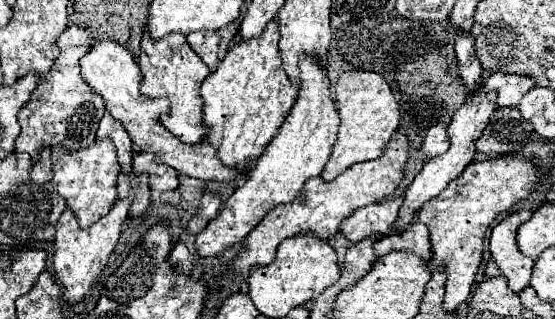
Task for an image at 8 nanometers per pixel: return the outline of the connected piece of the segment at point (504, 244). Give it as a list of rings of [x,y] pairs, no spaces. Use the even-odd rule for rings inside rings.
[[[519,211],[509,215],[493,229],[491,241],[489,241],[489,251],[495,263],[499,265],[499,269],[503,271],[503,275],[507,277],[513,293],[521,293],[529,285],[529,277],[533,269],[533,259],[525,257],[517,249],[517,241],[515,241],[519,225],[525,223],[529,217],[531,217],[531,211]]]

